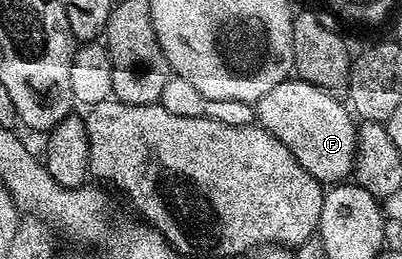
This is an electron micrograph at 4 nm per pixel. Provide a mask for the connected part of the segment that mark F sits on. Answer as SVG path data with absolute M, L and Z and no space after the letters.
M290 77L285 79L279 85L275 85L275 89L271 89L271 93L263 93L261 100L255 105L255 119L259 126L267 133L274 135L279 141L283 141L283 145L287 145L287 149L291 149L291 157L295 157L295 161L299 161L299 165L303 165L303 169L307 169L307 173L311 173L311 177L315 177L322 185L336 185L342 181L348 180L354 174L353 162L357 160L357 129L358 124L355 122L354 116L351 114L350 108L344 102L341 103L336 99L338 97L332 90L325 90L316 87L298 77Z

